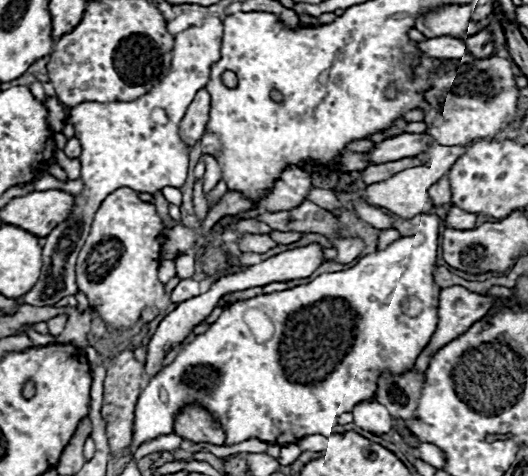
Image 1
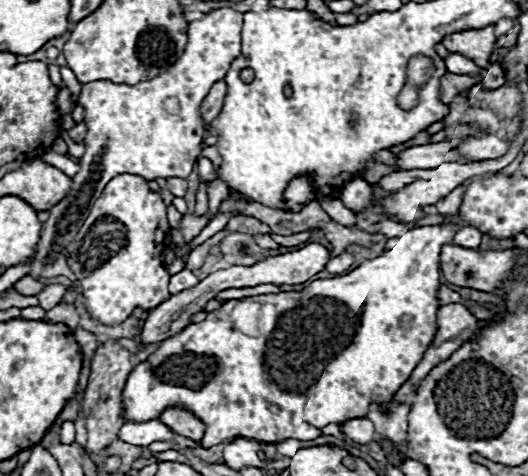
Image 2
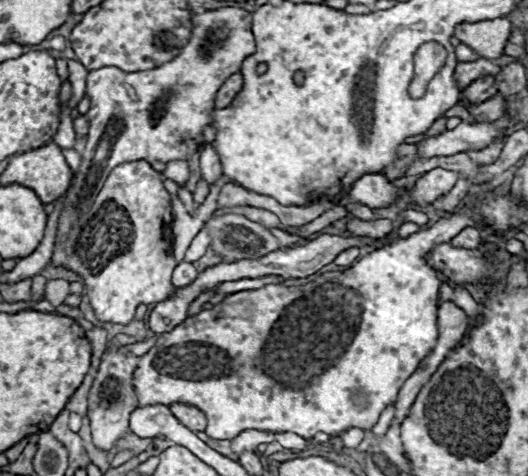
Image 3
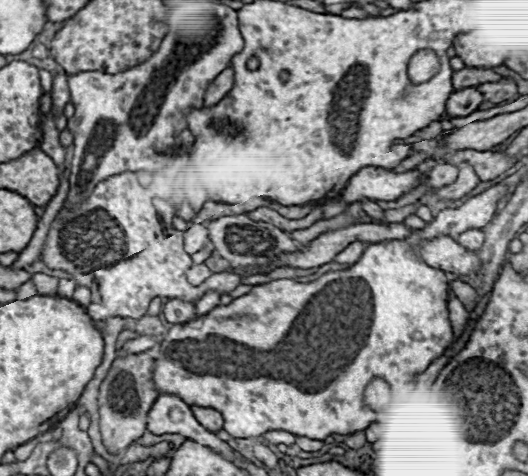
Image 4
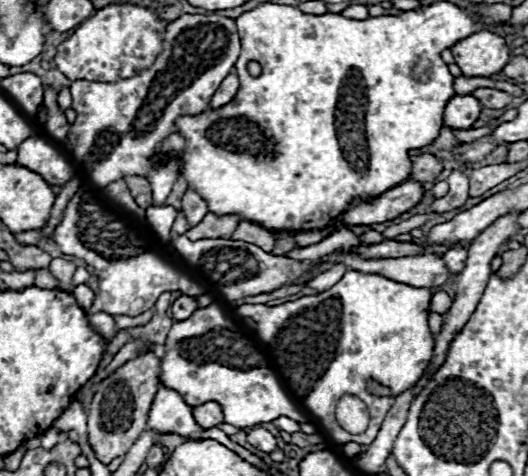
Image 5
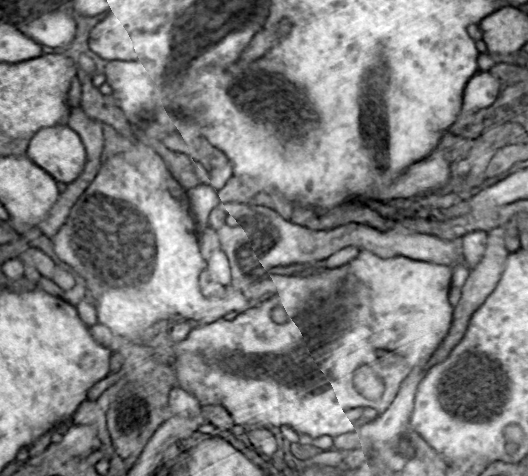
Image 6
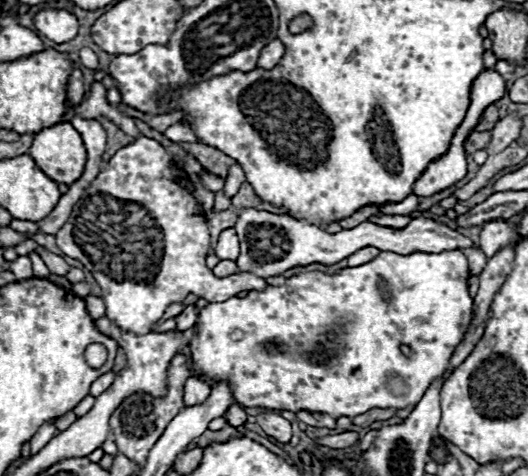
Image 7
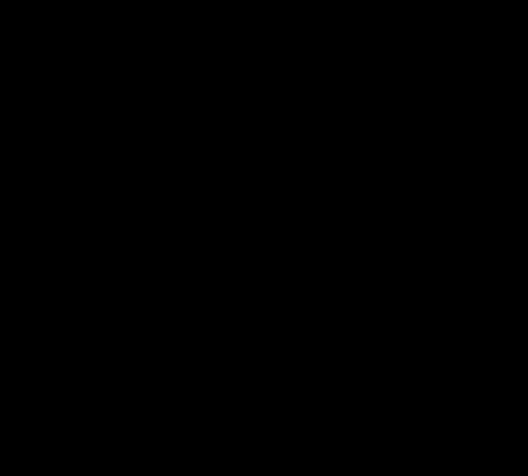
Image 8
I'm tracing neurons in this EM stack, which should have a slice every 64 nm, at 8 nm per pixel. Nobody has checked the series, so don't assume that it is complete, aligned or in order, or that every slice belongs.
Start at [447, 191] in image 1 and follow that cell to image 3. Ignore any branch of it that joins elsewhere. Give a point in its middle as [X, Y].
[448, 202]

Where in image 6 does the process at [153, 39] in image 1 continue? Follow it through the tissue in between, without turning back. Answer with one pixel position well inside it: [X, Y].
[139, 1]

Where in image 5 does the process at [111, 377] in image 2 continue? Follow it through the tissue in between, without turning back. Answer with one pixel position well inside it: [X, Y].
[118, 413]

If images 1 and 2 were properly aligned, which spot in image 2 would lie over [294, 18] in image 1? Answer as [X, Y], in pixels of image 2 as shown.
[314, 20]

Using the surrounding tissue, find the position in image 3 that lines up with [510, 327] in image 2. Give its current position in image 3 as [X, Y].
[505, 332]

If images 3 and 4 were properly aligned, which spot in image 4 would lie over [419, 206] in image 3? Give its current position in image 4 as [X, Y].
[420, 198]

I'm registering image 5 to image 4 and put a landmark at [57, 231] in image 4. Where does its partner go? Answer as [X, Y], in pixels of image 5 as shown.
[80, 212]

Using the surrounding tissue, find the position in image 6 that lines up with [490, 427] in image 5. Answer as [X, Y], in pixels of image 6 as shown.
[504, 394]

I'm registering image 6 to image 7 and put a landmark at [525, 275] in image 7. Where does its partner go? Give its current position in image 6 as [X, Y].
[508, 288]

